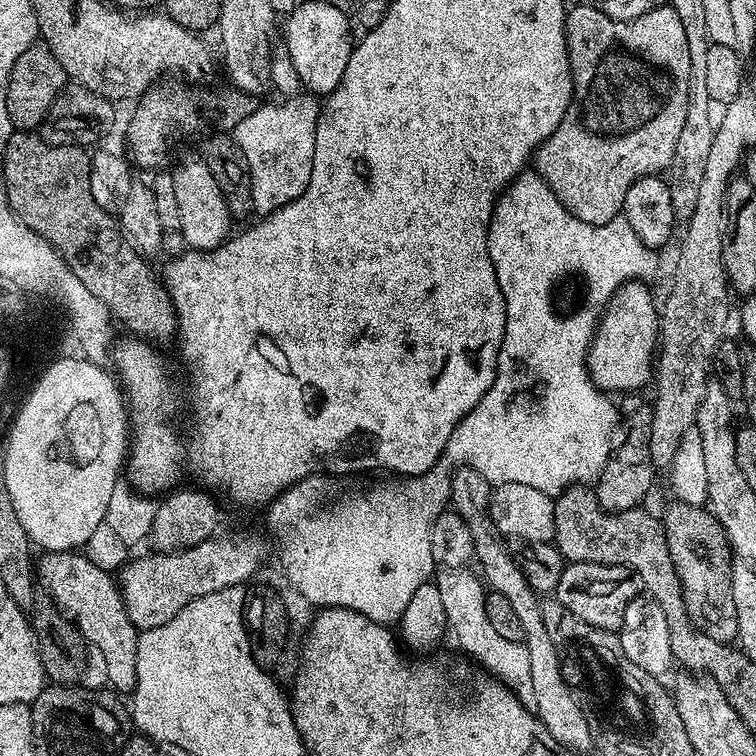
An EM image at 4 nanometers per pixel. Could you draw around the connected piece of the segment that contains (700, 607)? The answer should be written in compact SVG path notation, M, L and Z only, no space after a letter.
M698 504L672 505L662 515L666 546L674 562L674 570L682 586L682 598L686 602L692 625L702 634L714 638L714 642L732 644L738 634L738 614L734 607L732 566L734 556L729 549L722 526L707 507Z

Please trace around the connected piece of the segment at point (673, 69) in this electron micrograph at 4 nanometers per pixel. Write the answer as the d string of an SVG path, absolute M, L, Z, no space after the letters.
M580 2L567 9L564 33L572 67L572 101L554 134L536 150L534 171L582 222L605 224L621 215L626 190L643 176L663 173L672 165L674 146L686 126L690 86L690 50L686 30L670 6L651 8L633 20L615 20L602 10Z

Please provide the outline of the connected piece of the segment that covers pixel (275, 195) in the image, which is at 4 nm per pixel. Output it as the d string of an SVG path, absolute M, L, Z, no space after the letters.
M312 94L285 99L280 104L257 106L254 114L242 118L234 131L236 145L242 150L252 175L252 203L261 217L297 200L310 182L316 149L316 123L321 105Z

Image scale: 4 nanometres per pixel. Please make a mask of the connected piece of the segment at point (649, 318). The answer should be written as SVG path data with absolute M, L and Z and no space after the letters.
M627 280L603 309L596 325L596 332L592 335L592 345L588 348L588 373L592 384L605 394L612 392L632 392L635 388L649 387L654 376L654 361L658 356L660 342L660 313L658 300L652 297L647 283L639 280Z

